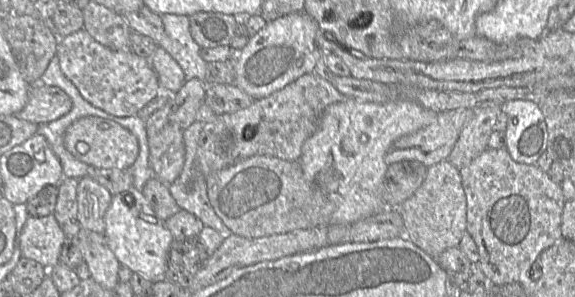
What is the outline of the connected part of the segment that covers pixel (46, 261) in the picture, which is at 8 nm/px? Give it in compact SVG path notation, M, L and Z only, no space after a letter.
M53 214L28 217L20 234L21 257L32 259L49 270L59 263L66 238Z

